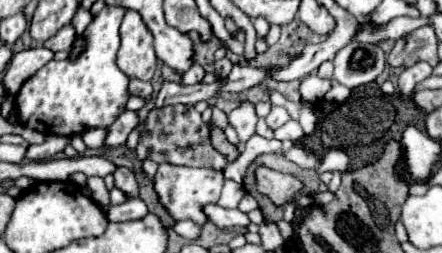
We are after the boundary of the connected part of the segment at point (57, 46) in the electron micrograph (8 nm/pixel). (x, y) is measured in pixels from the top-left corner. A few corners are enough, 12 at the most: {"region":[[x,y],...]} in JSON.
{"region":[[72,24],[60,28],[44,42],[46,48],[58,52],[74,44],[76,30]]}

